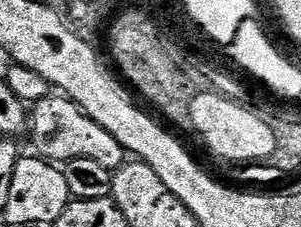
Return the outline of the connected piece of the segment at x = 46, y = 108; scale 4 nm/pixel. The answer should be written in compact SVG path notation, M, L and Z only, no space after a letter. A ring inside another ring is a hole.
M49 95L35 102L30 109L30 134L37 154L45 161L63 163L74 159L94 159L101 167L117 170L126 161L126 150L110 131L106 131L94 119L90 119L83 109L63 95Z

